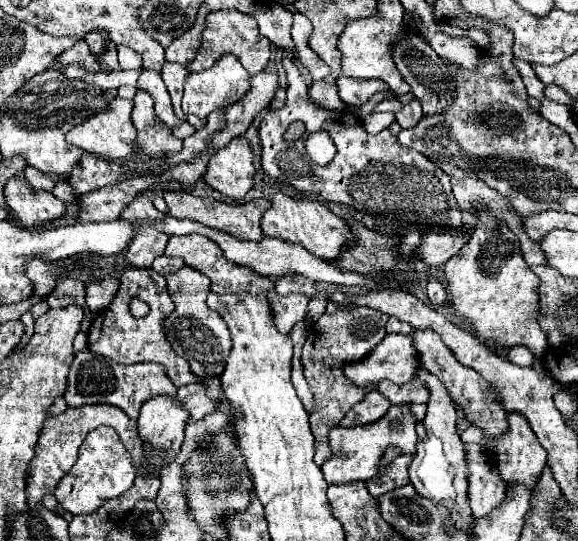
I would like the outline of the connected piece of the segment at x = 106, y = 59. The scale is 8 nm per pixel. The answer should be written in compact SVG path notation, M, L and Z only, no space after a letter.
M99 32L105 40L107 40L107 52L101 56L101 70L109 71L113 68L119 68L119 62L117 62L117 50L115 50L115 44L109 40L109 36L105 32Z

